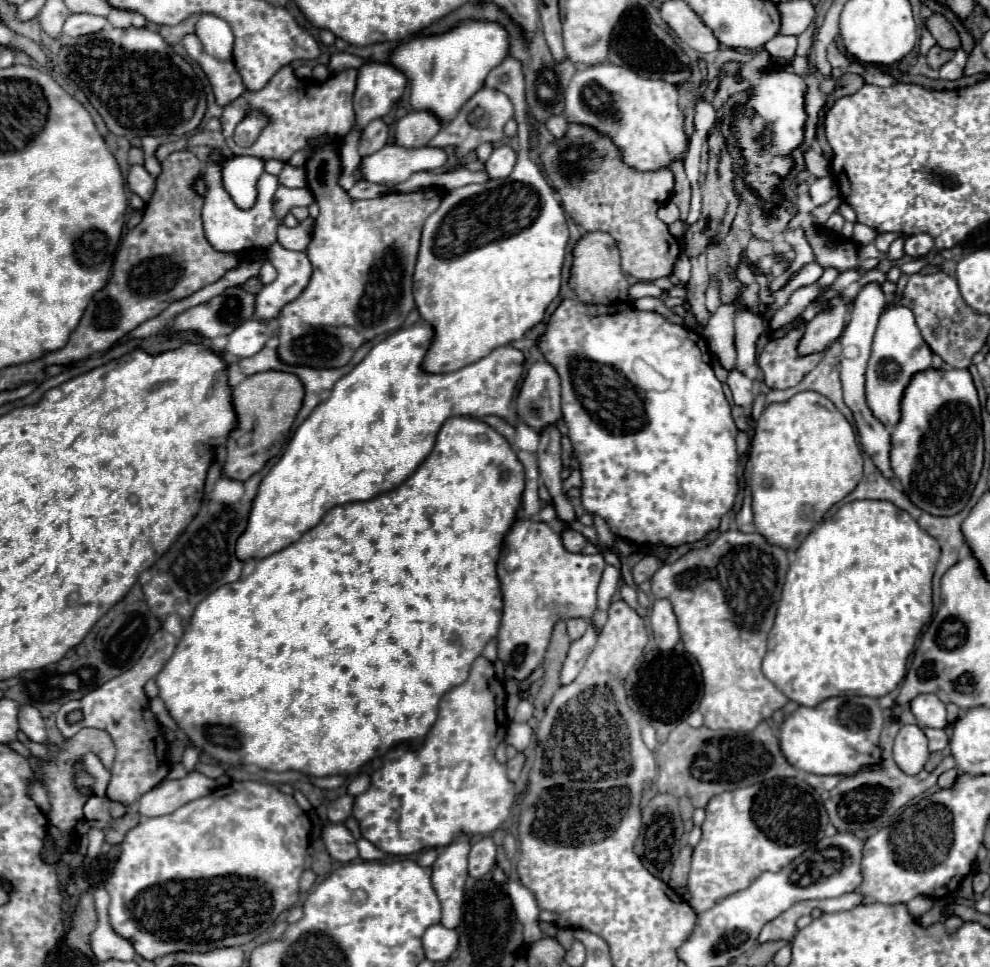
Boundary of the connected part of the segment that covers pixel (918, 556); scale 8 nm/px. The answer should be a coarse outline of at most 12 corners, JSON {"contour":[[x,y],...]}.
{"contour":[[853,500],[795,552],[763,672],[881,698],[931,621],[941,548]]}

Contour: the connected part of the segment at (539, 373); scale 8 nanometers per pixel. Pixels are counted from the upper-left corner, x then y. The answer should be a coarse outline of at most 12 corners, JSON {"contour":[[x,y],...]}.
{"contour":[[535,362],[515,396],[521,424],[535,432],[561,418],[559,376]]}

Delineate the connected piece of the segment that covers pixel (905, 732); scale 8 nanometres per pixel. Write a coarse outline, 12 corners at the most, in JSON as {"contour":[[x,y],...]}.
{"contour":[[901,726],[893,746],[895,764],[915,776],[929,750],[919,726]]}

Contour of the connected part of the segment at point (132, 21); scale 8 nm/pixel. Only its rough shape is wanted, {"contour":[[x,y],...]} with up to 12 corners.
{"contour":[[111,10],[107,20],[117,28],[145,26],[131,10]]}

